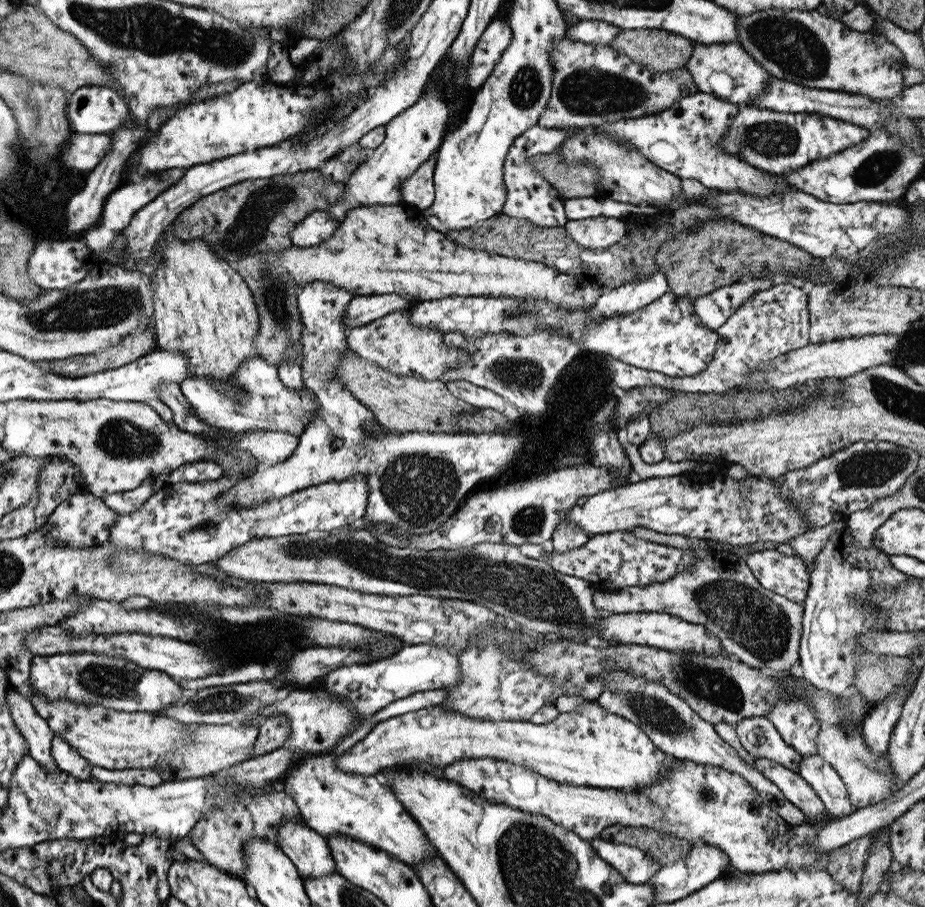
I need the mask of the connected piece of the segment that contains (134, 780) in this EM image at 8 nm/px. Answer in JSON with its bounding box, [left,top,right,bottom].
[91,766,164,786]

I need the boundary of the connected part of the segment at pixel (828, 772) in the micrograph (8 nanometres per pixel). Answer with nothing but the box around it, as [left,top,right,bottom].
[798,755,855,820]

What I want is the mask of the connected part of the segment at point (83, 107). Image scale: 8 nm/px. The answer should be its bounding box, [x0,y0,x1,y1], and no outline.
[67,86,135,134]

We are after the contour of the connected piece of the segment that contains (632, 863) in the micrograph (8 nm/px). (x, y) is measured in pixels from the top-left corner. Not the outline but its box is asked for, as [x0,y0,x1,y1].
[590,838,662,884]

